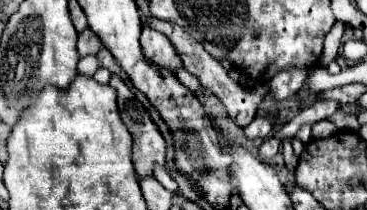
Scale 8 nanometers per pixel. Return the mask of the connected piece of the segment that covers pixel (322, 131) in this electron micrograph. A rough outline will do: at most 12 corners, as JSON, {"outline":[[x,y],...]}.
{"outline":[[331,121],[313,125],[313,137],[321,139],[333,135],[337,127]]}

